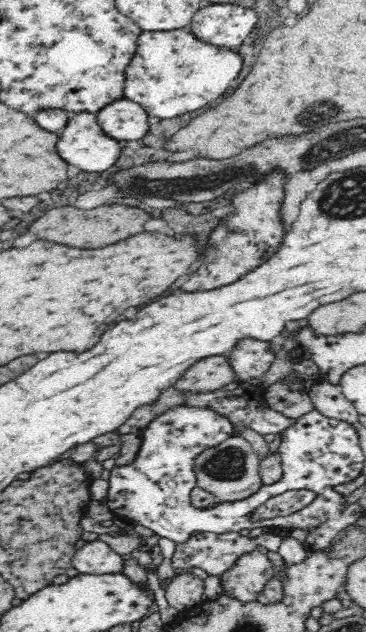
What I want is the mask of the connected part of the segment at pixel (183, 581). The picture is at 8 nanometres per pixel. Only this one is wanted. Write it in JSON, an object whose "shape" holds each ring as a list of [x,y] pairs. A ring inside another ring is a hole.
{"shape":[[[181,573],[165,588],[165,598],[169,606],[181,612],[201,603],[204,590],[205,579],[193,573]]]}

